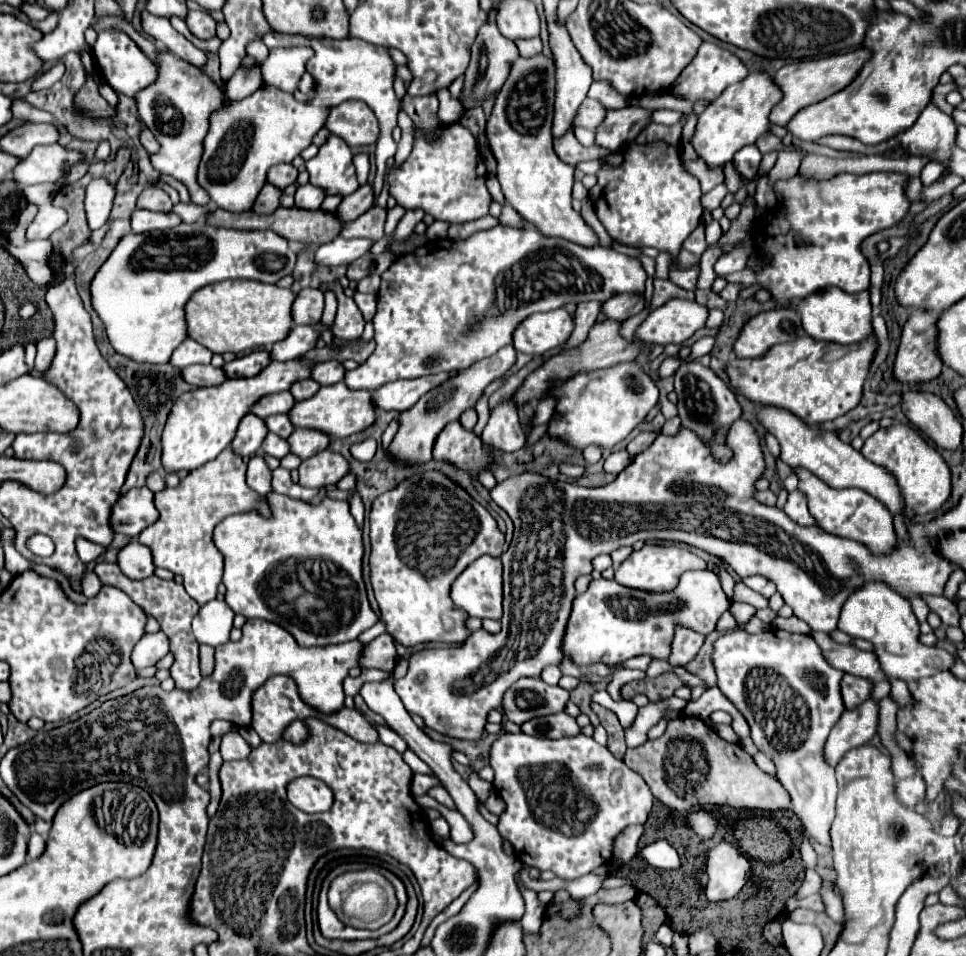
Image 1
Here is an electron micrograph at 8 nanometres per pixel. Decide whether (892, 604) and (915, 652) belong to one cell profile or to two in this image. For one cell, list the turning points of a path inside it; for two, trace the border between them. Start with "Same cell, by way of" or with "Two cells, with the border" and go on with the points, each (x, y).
Same cell, by way of (896, 613)

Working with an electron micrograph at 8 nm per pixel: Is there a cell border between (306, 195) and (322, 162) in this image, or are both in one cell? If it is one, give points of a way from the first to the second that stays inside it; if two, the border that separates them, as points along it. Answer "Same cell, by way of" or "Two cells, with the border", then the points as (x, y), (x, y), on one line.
Two cells, with the border (309, 181), (314, 186), (322, 187), (327, 192), (327, 195)

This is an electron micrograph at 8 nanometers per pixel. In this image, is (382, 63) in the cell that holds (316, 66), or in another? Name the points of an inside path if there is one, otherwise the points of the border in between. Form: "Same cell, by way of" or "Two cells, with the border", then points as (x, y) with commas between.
Same cell, by way of (320, 62)

